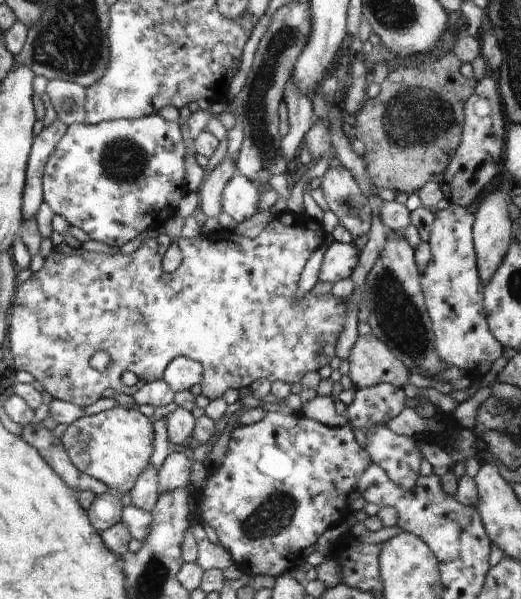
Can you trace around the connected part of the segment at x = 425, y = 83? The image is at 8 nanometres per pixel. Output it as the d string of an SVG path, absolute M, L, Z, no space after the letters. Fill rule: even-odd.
M446 51L442 57L430 61L428 64L416 67L394 67L382 83L380 83L381 91L378 95L374 98L367 97L367 100L357 111L356 115L351 117L356 128L355 136L364 143L364 147L366 148L363 157L364 161L366 161L366 169L368 169L368 177L370 177L370 183L372 183L372 185L378 187L378 189L390 189L392 191L403 192L404 194L410 195L422 190L427 183L436 182L441 184L443 182L447 167L450 165L451 159L455 157L456 149L458 149L460 143L462 121L464 121L464 104L468 101L469 97L472 97L472 95L475 94L478 85L474 78L465 78L460 74L461 64L462 61L454 51Z

